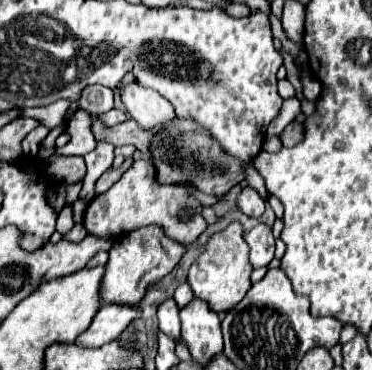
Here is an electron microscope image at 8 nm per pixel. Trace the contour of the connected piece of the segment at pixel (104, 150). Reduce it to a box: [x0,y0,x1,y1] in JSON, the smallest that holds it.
[80,141,115,201]

